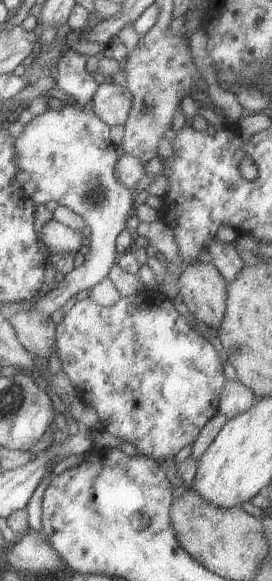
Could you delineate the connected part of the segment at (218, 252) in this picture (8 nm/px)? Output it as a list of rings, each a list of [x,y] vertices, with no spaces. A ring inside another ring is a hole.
[[[214,238],[207,242],[205,260],[216,267],[226,283],[231,283],[244,266],[238,254],[239,250],[235,248],[234,243],[226,244]]]

